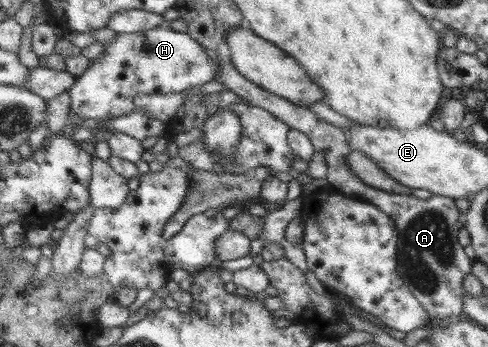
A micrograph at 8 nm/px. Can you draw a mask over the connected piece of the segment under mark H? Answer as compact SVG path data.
M169 26L134 33L120 33L105 44L105 55L93 59L91 67L77 78L70 90L70 115L73 127L85 124L85 117L97 119L119 118L135 112L135 98L139 94L171 94L185 92L194 86L219 81L219 62L195 37Z

